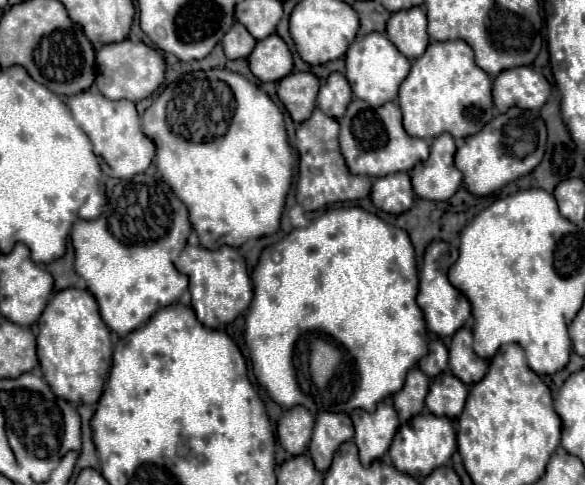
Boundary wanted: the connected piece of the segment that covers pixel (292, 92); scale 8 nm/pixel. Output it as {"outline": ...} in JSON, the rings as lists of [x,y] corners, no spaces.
{"outline":[[[293,71],[291,75],[283,77],[283,81],[277,83],[277,95],[295,123],[301,123],[307,117],[311,117],[315,109],[317,91],[319,79],[313,73]]]}

